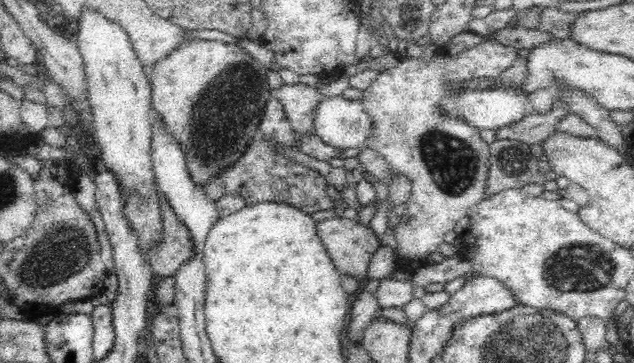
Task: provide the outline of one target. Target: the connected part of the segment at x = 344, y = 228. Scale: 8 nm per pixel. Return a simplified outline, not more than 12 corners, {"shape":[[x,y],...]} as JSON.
{"shape":[[335,216],[316,231],[338,273],[365,285],[382,246],[368,225]]}

